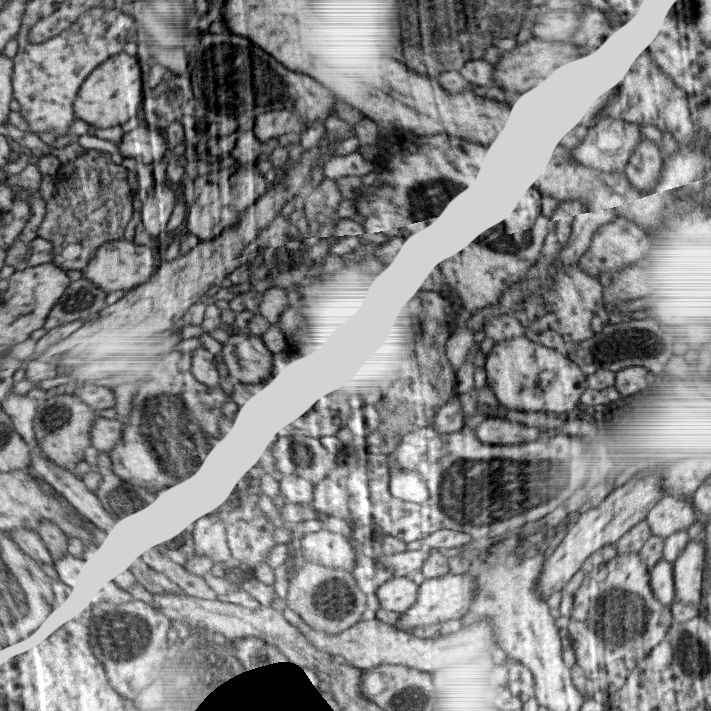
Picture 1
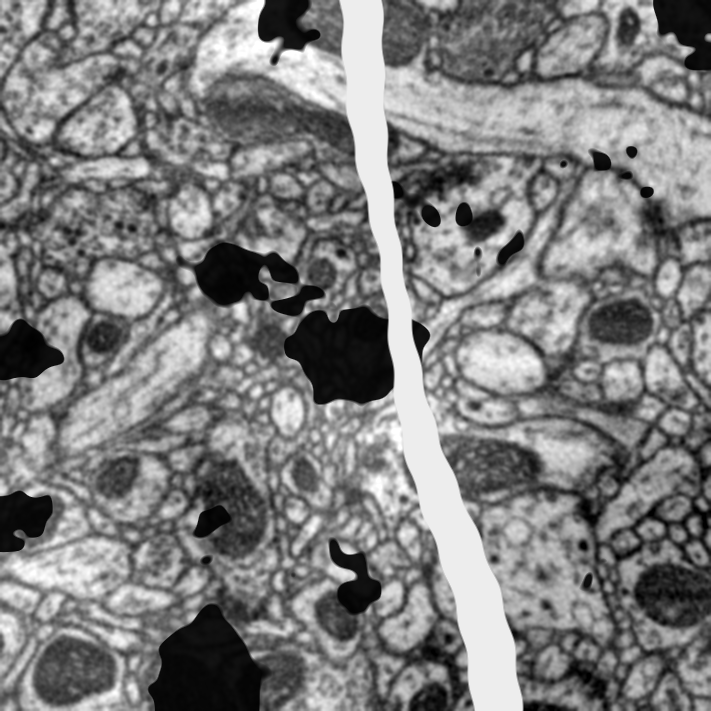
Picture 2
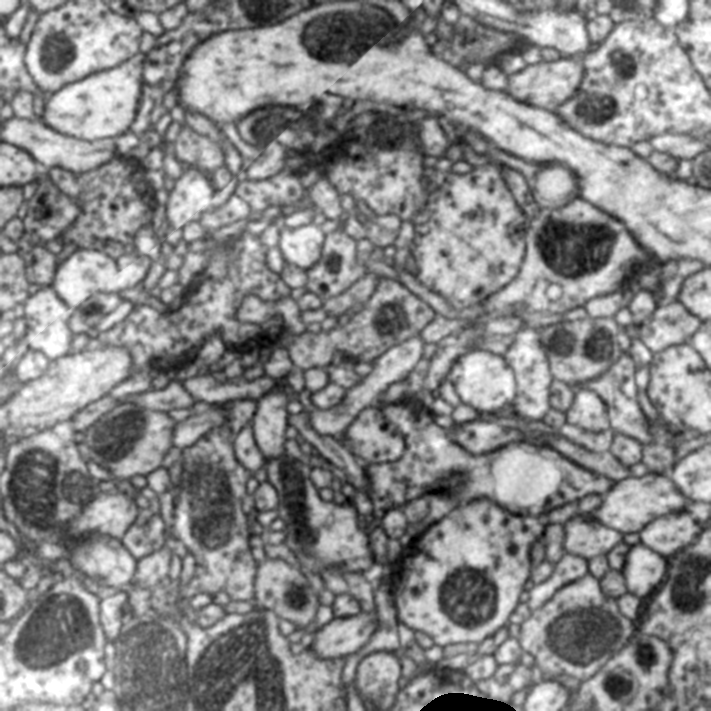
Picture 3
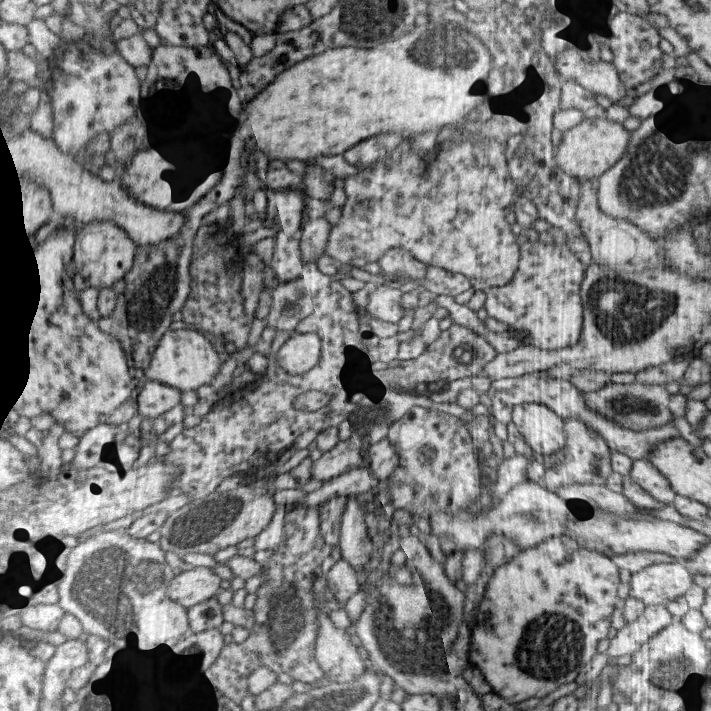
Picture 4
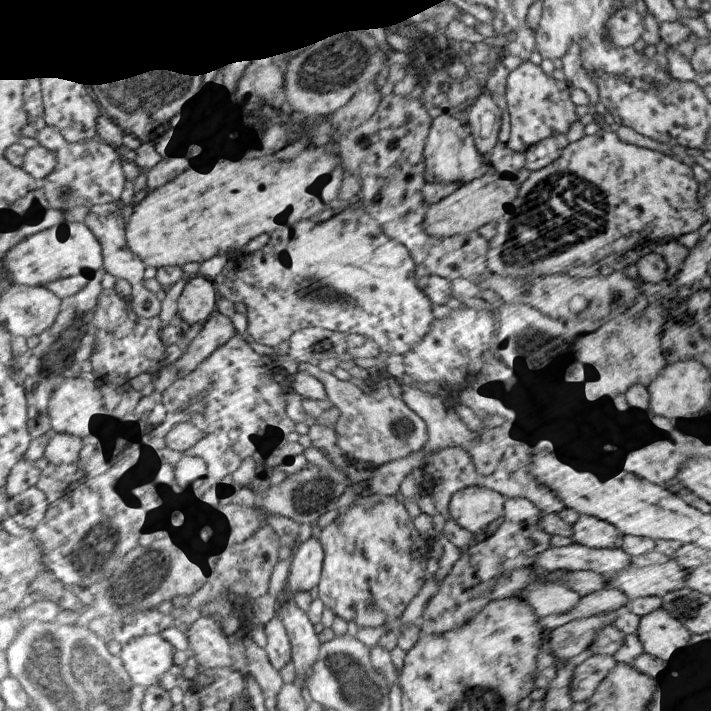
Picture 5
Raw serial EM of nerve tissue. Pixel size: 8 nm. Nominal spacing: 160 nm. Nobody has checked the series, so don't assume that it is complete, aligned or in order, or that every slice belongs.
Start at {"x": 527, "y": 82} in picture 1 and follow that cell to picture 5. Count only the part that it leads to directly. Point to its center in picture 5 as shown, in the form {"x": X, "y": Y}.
{"x": 483, "y": 200}

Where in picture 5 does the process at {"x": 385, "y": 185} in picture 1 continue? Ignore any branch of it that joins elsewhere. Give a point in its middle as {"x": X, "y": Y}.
{"x": 459, "y": 359}

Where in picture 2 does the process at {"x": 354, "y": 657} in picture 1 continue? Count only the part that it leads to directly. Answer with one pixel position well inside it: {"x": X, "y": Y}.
{"x": 386, "y": 667}

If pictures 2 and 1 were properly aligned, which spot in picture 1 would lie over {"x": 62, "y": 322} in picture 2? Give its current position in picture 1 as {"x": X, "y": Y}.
{"x": 39, "y": 290}

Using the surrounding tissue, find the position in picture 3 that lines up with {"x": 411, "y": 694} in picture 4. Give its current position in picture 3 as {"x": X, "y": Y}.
{"x": 334, "y": 599}

